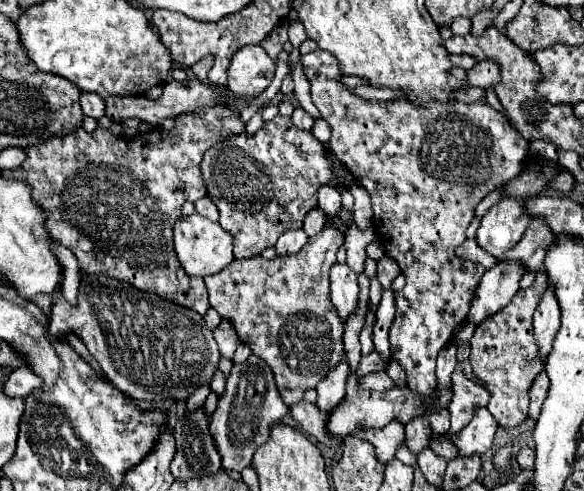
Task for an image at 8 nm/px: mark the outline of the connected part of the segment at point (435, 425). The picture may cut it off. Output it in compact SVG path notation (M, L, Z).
M436 411L436 413L432 413L432 415L428 417L428 421L430 421L432 431L434 431L436 435L444 435L444 433L448 433L448 429L450 429L448 411Z

